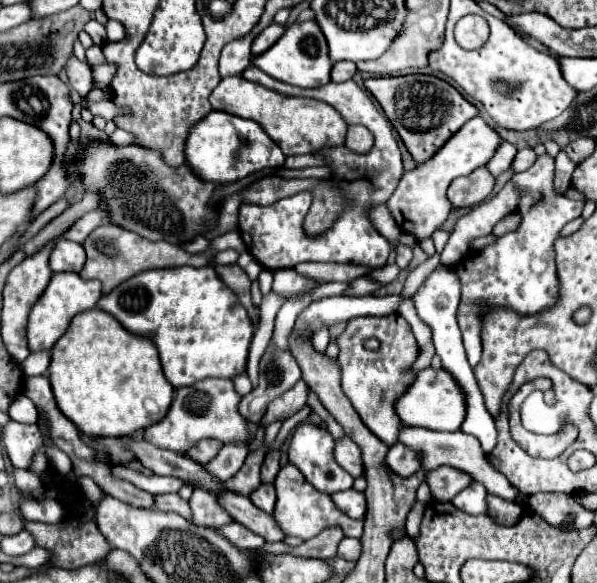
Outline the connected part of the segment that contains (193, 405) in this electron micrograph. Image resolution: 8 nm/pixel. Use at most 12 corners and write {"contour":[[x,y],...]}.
{"contour":[[233,382],[175,390],[167,416],[145,430],[179,454],[201,438],[247,442]]}

